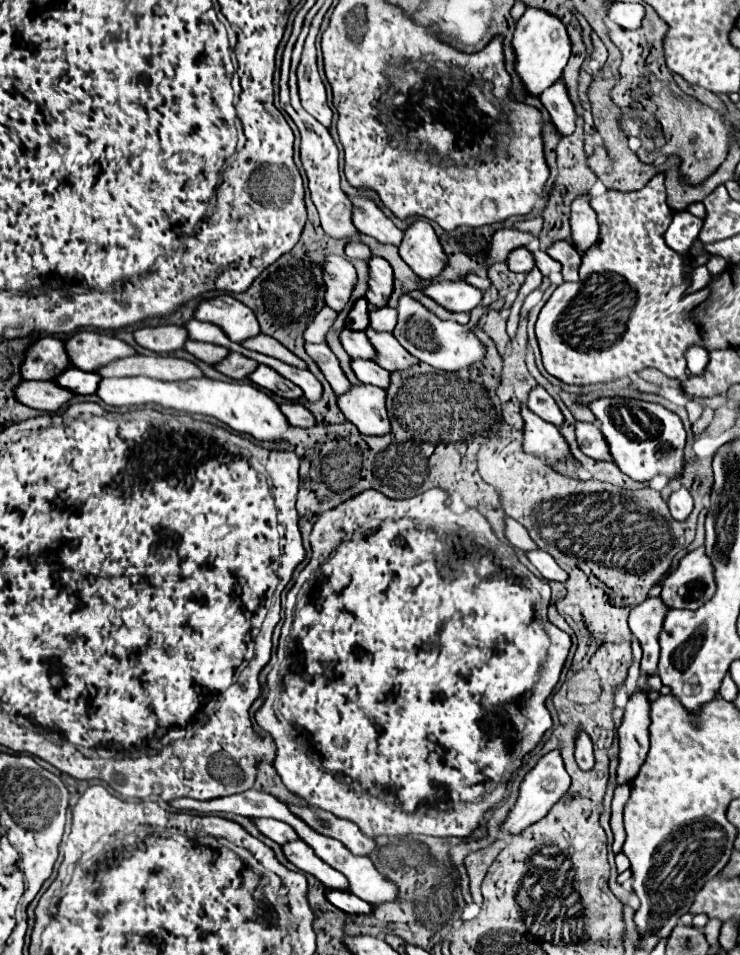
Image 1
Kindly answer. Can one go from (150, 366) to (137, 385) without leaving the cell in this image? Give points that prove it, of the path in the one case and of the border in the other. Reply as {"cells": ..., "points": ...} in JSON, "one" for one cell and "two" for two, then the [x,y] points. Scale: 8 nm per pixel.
{"cells":"two","points":[[101,378],[149,376],[150,378],[157,378],[166,382],[177,382],[202,377],[203,375]]}

